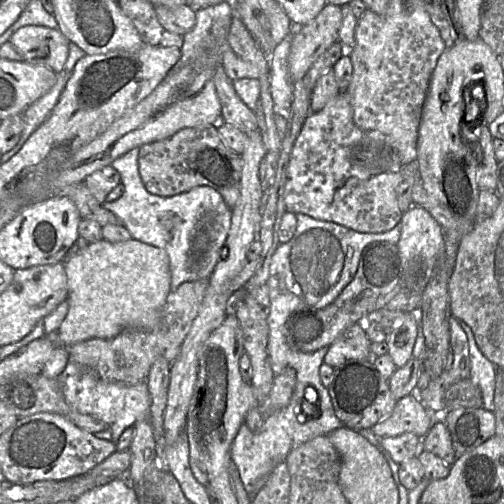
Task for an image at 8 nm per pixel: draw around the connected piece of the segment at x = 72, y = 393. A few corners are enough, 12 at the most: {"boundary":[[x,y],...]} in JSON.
{"boundary":[[70,361],[58,380],[73,410],[108,424],[115,446],[149,419],[147,381],[102,381]]}

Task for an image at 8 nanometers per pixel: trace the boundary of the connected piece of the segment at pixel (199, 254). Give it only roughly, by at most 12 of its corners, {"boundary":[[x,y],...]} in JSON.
{"boundary":[[139,148],[111,163],[125,187],[102,207],[163,249],[170,290],[228,257],[231,209],[211,187],[150,194]]}

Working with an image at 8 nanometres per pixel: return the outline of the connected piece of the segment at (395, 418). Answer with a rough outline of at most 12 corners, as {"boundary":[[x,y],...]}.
{"boundary":[[417,393],[399,399],[370,429],[381,439],[403,433],[424,438],[434,422]]}

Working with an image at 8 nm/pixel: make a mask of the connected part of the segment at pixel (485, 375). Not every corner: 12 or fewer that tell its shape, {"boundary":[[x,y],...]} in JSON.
{"boundary":[[472,329],[468,338],[470,379],[481,390],[482,408],[494,413],[498,368],[479,349]]}

